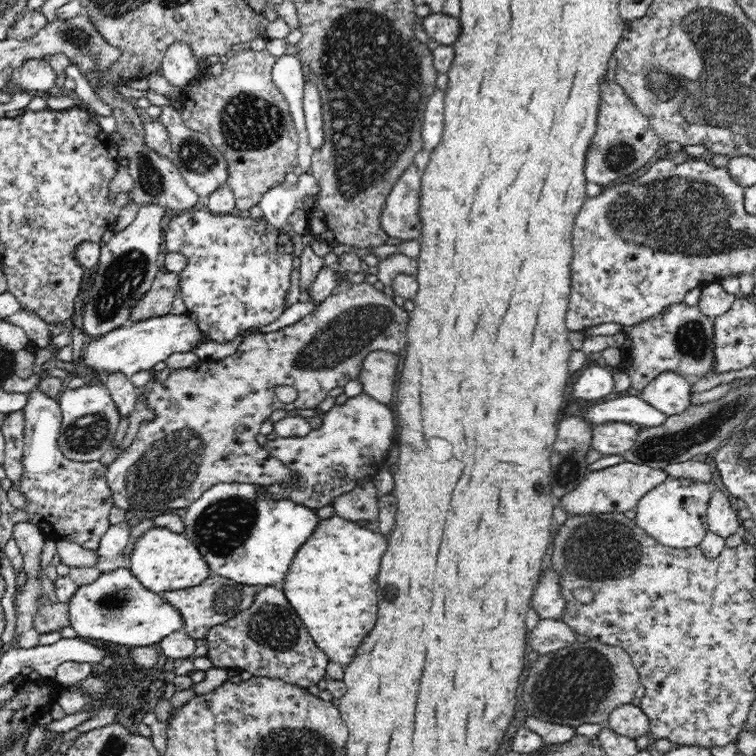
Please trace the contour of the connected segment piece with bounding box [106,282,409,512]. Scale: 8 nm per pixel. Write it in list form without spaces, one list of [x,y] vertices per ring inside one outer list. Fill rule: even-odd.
[[[358,283],[334,292],[312,313],[290,326],[267,333],[256,329],[242,331],[237,351],[224,360],[198,360],[191,367],[174,369],[164,381],[153,374],[144,388],[138,391],[144,395],[148,410],[154,412],[154,419],[142,421],[131,445],[106,467],[114,507],[127,512],[130,504],[134,511],[177,508],[181,512],[218,483],[292,486],[296,473],[270,456],[256,441],[260,425],[276,410],[284,413],[300,408],[317,408],[332,388],[342,388],[357,378],[362,361],[369,352],[402,352],[407,347],[408,323],[409,313],[396,306],[387,290],[379,291],[370,283]],[[276,386],[292,386],[297,390],[297,399],[288,404],[282,403],[274,393]]]

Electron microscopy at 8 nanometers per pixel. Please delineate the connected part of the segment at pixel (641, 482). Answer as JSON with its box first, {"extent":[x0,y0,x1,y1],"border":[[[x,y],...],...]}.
{"extent":[556,462,668,516],"border":[[[622,462],[601,470],[589,471],[582,482],[556,502],[568,516],[604,515],[636,511],[638,502],[646,492],[656,488],[668,478],[664,468],[652,468],[646,464]]]}

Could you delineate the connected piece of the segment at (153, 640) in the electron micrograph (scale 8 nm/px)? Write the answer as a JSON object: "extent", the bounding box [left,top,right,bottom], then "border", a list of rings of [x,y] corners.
{"extent":[67,570,183,647],"border":[[[129,570],[102,573],[92,584],[80,586],[67,602],[69,619],[78,637],[91,638],[129,647],[154,646],[183,628],[180,613],[158,592],[148,590]]]}

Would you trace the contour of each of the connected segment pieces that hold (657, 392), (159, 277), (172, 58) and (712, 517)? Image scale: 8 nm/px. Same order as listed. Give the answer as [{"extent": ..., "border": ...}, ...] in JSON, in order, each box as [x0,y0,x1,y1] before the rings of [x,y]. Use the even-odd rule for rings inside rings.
[{"extent":[639,371,691,416],"border":[[[674,371],[661,372],[639,396],[656,410],[672,416],[690,408],[691,381]]]},{"extent":[130,265,179,323],"border":[[[164,265],[156,273],[150,290],[144,294],[136,307],[132,308],[130,322],[137,323],[154,316],[170,314],[178,286],[179,273],[168,270]]]},{"extent":[161,42,200,88],"border":[[[184,42],[172,43],[166,50],[161,68],[162,75],[176,88],[188,86],[192,79],[200,75],[199,60],[192,53],[189,44]]]},{"extent":[707,487,742,540],"border":[[[713,487],[710,498],[707,511],[709,532],[719,535],[724,540],[733,534],[741,533],[742,528],[737,516],[738,512],[735,512],[733,506],[730,505],[733,499],[729,494]]]}]

